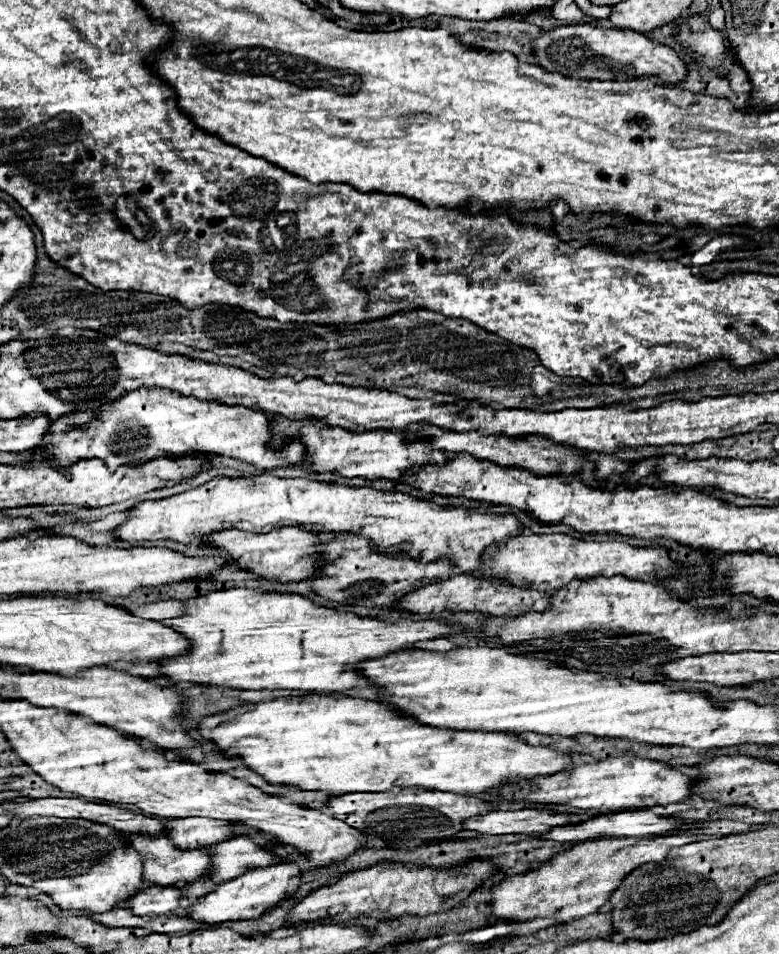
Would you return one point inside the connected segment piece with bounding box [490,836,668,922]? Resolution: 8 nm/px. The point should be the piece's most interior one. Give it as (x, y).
(575, 883)

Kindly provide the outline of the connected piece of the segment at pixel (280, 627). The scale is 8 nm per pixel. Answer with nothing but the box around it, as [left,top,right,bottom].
[160,588,456,692]

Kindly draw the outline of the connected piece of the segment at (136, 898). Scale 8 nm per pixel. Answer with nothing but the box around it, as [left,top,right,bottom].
[128,886,182,916]

